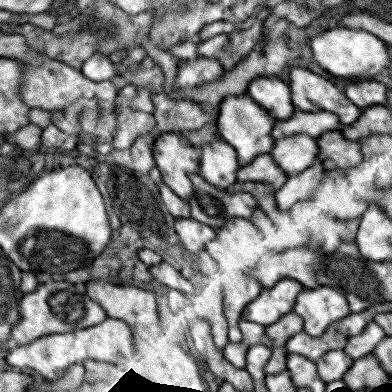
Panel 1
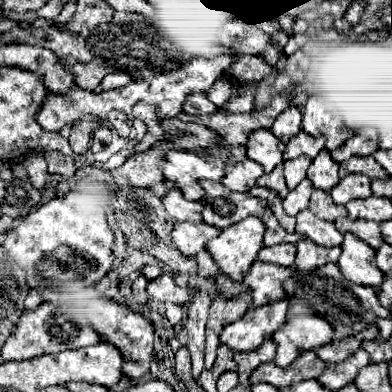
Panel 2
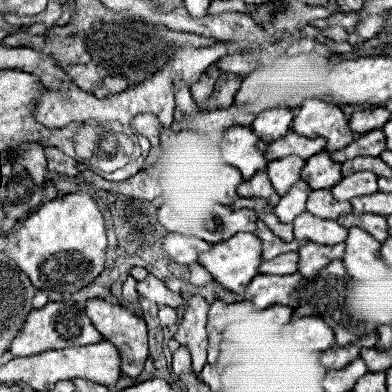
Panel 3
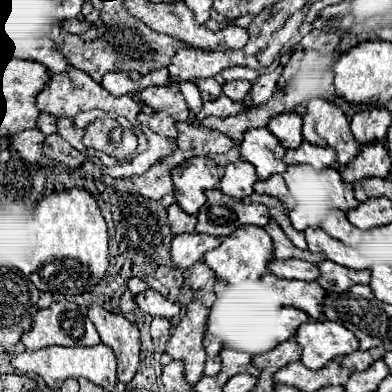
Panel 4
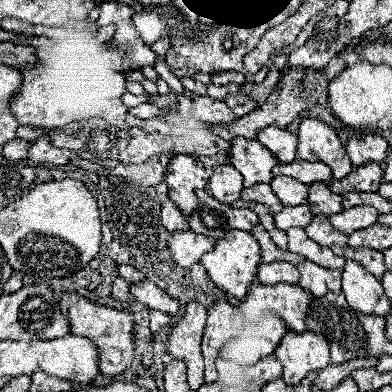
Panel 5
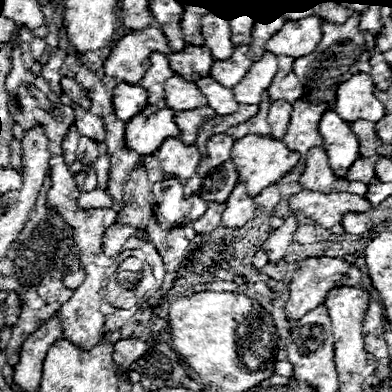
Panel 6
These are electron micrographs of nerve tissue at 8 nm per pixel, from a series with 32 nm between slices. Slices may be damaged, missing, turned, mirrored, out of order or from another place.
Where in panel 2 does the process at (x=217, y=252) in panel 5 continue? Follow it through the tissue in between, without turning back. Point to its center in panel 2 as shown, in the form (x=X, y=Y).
(x=238, y=247)

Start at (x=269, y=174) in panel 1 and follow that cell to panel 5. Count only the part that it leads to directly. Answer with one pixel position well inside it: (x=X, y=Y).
(x=262, y=194)

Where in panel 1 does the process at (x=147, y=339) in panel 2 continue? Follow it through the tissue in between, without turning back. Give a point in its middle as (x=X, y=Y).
(x=137, y=307)

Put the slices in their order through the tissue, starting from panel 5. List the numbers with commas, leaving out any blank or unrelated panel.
5, 1, 4, 6, 3, 2

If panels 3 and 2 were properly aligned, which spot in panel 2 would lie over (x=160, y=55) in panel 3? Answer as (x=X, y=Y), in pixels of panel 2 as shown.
(x=169, y=59)

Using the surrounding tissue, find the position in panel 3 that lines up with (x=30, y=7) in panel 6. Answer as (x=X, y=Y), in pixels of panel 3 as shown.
(x=375, y=24)

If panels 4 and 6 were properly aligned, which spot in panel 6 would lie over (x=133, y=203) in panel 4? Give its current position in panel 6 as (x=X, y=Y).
(x=187, y=264)

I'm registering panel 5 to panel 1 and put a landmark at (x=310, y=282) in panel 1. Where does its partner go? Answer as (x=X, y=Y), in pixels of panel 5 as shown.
(x=296, y=324)

